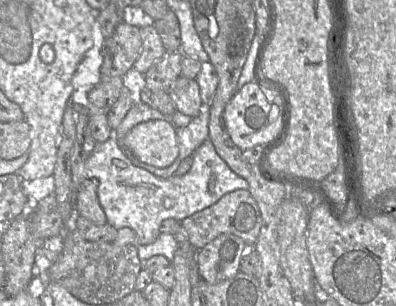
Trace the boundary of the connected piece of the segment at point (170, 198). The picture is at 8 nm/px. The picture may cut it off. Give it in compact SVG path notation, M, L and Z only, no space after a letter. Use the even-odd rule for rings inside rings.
M131 68L122 76L122 80L123 87L131 93L132 106L118 128L111 131L110 138L103 143L96 143L85 162L86 172L96 181L98 200L106 215L107 223L117 230L129 227L136 233L140 261L162 255L172 264L178 243L174 235L160 232L161 223L168 218L181 222L186 217L213 205L229 192L237 189L248 190L249 184L230 169L208 138L208 106L204 106L194 118L179 111L172 116L166 116L139 100L140 93L146 86L144 74ZM154 119L169 121L176 128L179 154L177 159L165 168L143 163L131 151L122 148L123 138L134 126ZM188 156L192 156L190 170L182 176L174 175L181 161Z

